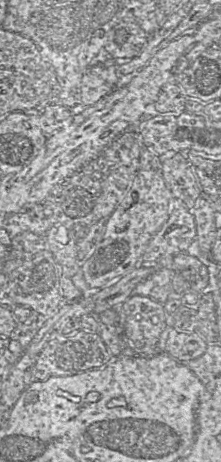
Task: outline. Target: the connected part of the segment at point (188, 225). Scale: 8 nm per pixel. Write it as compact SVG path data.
M176 197L169 202L169 216L148 243L141 258L141 266L172 269L175 255L186 252L196 240L197 230L193 212Z

